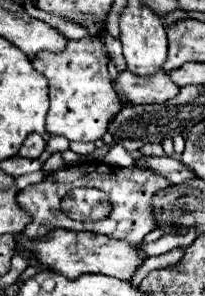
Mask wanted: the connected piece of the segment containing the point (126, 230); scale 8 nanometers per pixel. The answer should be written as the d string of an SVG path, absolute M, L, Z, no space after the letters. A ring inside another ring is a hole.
M85 160L81 164L73 164L65 170L47 174L47 178L39 184L27 186L25 190L21 190L17 194L17 202L19 206L29 212L29 216L33 218L31 224L25 226L23 234L31 240L39 240L43 238L47 232L55 230L55 228L63 228L63 230L73 230L73 232L93 232L93 234L105 234L109 238L119 238L119 240L127 240L133 244L141 244L143 238L157 228L157 218L153 214L153 194L169 188L171 182L167 178L163 178L161 174L155 174L151 170L141 170L141 168L115 168L115 166L107 166L103 162L93 162L93 160ZM77 186L91 186L91 188L99 188L103 192L109 192L111 196L111 204L113 210L105 220L99 222L75 222L71 218L67 218L61 210L59 210L59 202L61 198L77 188Z

